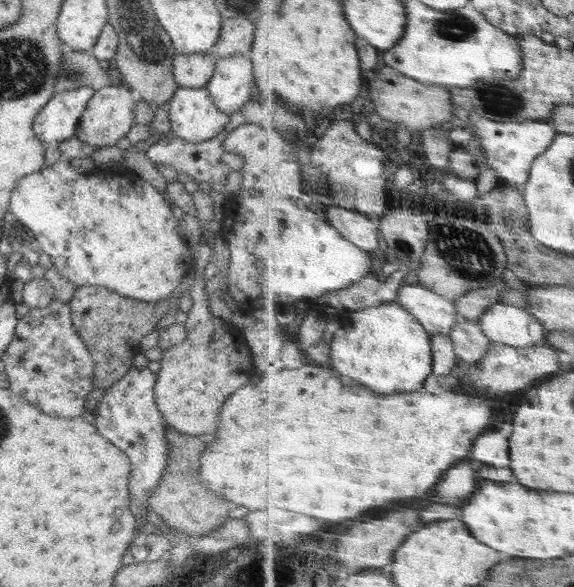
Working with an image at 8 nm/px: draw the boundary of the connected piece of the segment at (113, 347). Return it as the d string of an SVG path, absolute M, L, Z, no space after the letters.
M79 286L68 302L71 309L71 318L74 330L78 337L82 338L88 348L93 361L95 374L93 377L93 389L108 389L112 384L122 379L133 366L133 358L138 354L138 344L148 332L146 319L160 319L161 302L166 303L172 297L164 301L142 302L117 295L102 286Z

